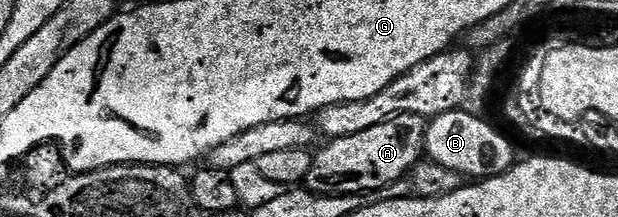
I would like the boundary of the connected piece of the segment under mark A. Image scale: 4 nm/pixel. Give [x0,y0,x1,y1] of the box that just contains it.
[303,114,428,195]

